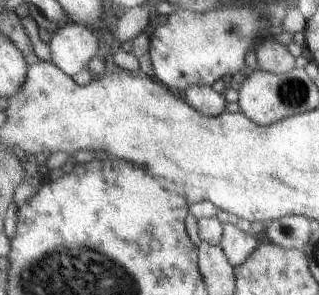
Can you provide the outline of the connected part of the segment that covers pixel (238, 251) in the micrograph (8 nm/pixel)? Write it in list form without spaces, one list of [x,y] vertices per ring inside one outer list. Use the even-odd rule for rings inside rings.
[[[232,223],[224,224],[224,236],[220,246],[236,268],[243,265],[260,246],[254,233],[248,234]]]

